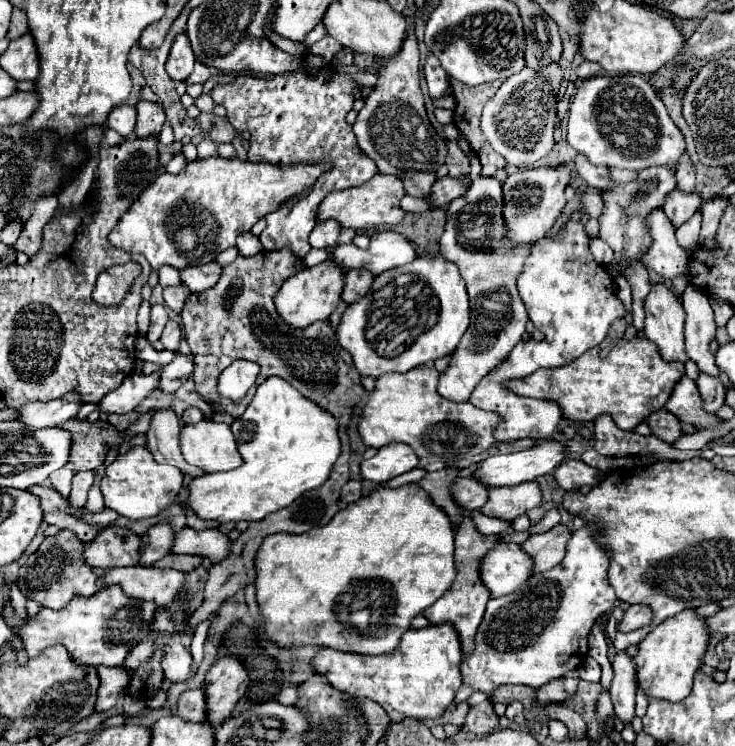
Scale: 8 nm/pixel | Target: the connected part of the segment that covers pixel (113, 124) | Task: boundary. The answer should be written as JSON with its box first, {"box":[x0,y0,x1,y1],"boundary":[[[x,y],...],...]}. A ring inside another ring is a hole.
{"box":[107,104,135,136],"boundary":[[[121,104],[117,108],[111,110],[109,118],[107,118],[107,126],[117,130],[119,134],[123,136],[129,136],[133,134],[133,128],[135,128],[135,106],[129,106],[129,104]]]}

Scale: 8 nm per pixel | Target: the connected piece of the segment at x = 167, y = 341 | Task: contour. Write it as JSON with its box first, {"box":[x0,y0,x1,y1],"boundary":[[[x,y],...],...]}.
{"box":[161,320,181,350],"boundary":[[[169,320],[163,328],[163,334],[161,334],[161,342],[167,350],[177,350],[179,348],[179,342],[181,342],[181,326],[175,322],[175,320]]]}

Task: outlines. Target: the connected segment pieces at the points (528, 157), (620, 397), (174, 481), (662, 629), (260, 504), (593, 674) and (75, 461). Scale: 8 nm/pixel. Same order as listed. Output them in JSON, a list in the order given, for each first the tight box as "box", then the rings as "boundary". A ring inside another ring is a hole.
[{"box":[481,64,563,168],"boundary":[[[559,64],[541,68],[539,72],[523,68],[519,74],[507,78],[501,84],[501,88],[497,90],[495,98],[487,102],[483,116],[481,116],[481,130],[483,130],[485,138],[491,142],[493,150],[499,152],[511,166],[517,166],[517,168],[531,166],[533,162],[541,160],[545,154],[551,152],[551,148],[555,144],[555,140],[553,140],[553,118],[555,118],[553,104],[557,102],[557,90],[559,90],[561,80],[563,80],[563,72],[561,72]]]},{"box":[505,318,685,430],"boundary":[[[619,318],[611,324],[611,328],[605,336],[605,342],[601,342],[601,346],[587,350],[583,356],[579,356],[577,360],[573,360],[569,364],[563,364],[557,368],[547,368],[547,370],[537,370],[525,378],[509,380],[509,382],[505,382],[505,386],[519,396],[543,398],[543,400],[557,402],[563,412],[563,418],[567,418],[571,422],[593,422],[597,416],[609,414],[621,430],[633,430],[653,410],[661,410],[665,406],[665,402],[669,400],[669,394],[673,392],[673,386],[685,374],[685,370],[683,370],[681,362],[665,362],[657,350],[657,344],[649,342],[647,338],[625,340],[623,332],[625,332],[625,320]]]},{"box":[101,446,183,518],"boundary":[[[133,446],[125,454],[119,454],[105,470],[101,478],[101,494],[105,506],[127,518],[151,518],[177,500],[183,488],[183,472],[171,464],[159,464],[153,460],[145,446]]]},{"box":[633,610,709,702],"boundary":[[[683,610],[681,614],[667,618],[639,644],[639,650],[633,656],[637,686],[645,690],[647,698],[681,702],[693,686],[693,674],[705,654],[707,642],[709,634],[705,634],[705,620],[697,616],[695,610]]]},{"box":[183,376,341,520],"boundary":[[[277,376],[259,384],[245,414],[239,416],[231,428],[239,434],[237,448],[243,464],[229,472],[203,474],[201,478],[193,478],[187,486],[189,496],[183,502],[183,510],[191,510],[203,520],[261,520],[289,506],[305,490],[321,486],[325,478],[329,478],[329,470],[341,452],[335,418]]]},{"box":[577,656,601,682],"boundary":[[[587,656],[581,666],[577,668],[577,674],[581,680],[587,680],[587,682],[599,682],[601,678],[601,672],[599,672],[599,662],[591,656]]]},{"box":[59,420,125,472],"boundary":[[[69,420],[59,428],[71,432],[71,452],[67,468],[73,472],[95,470],[105,462],[107,450],[119,442],[125,442],[125,432],[115,430],[109,422],[97,420],[95,424]]]}]

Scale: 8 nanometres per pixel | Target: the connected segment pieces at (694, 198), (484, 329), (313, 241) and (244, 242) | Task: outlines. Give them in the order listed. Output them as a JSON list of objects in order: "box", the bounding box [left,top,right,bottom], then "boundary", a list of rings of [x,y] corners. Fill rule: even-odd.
[{"box":[663,190,703,228],"boundary":[[[675,190],[665,200],[663,212],[669,218],[669,222],[673,224],[673,228],[679,228],[681,224],[685,224],[699,210],[701,202],[703,200],[701,200],[699,194],[685,194],[681,190]]]},{"box":[437,176,531,402],"boundary":[[[475,176],[467,196],[455,198],[447,210],[447,226],[441,236],[439,252],[455,262],[467,282],[471,302],[471,324],[459,346],[451,354],[447,370],[439,378],[437,392],[453,402],[467,402],[477,382],[499,366],[509,352],[521,342],[527,312],[517,294],[517,274],[531,248],[515,248],[505,242],[505,224],[501,218],[501,182],[495,178]]]},{"box":[309,220,339,248],"boundary":[[[333,220],[319,222],[309,236],[309,244],[313,248],[331,248],[337,244],[337,236],[339,236],[337,222],[333,222]]]},{"box":[237,232,263,256],"boundary":[[[243,232],[241,236],[237,236],[237,250],[241,256],[255,256],[263,250],[263,246],[251,232]]]}]

